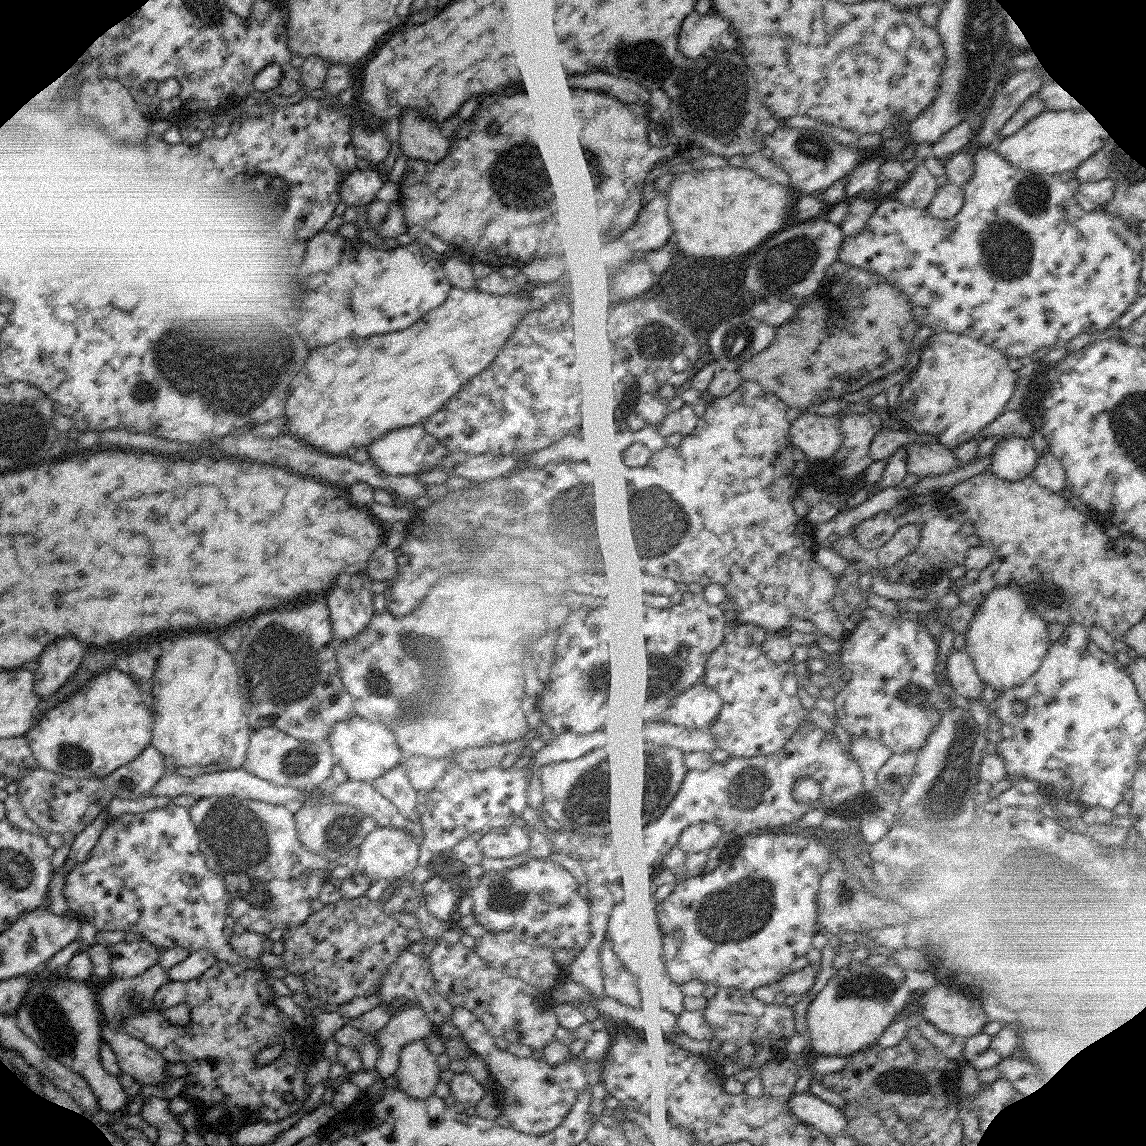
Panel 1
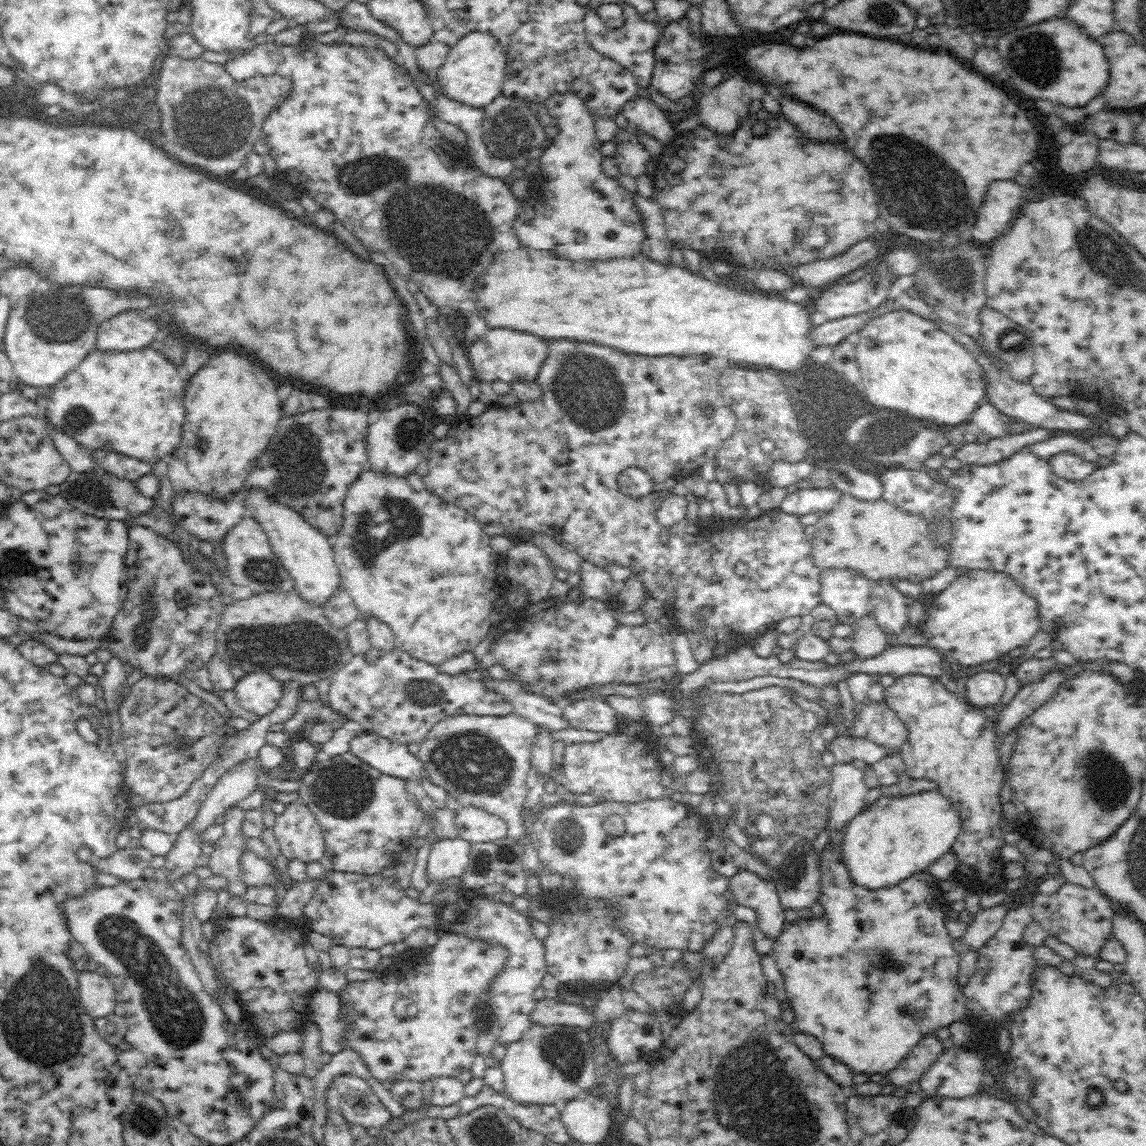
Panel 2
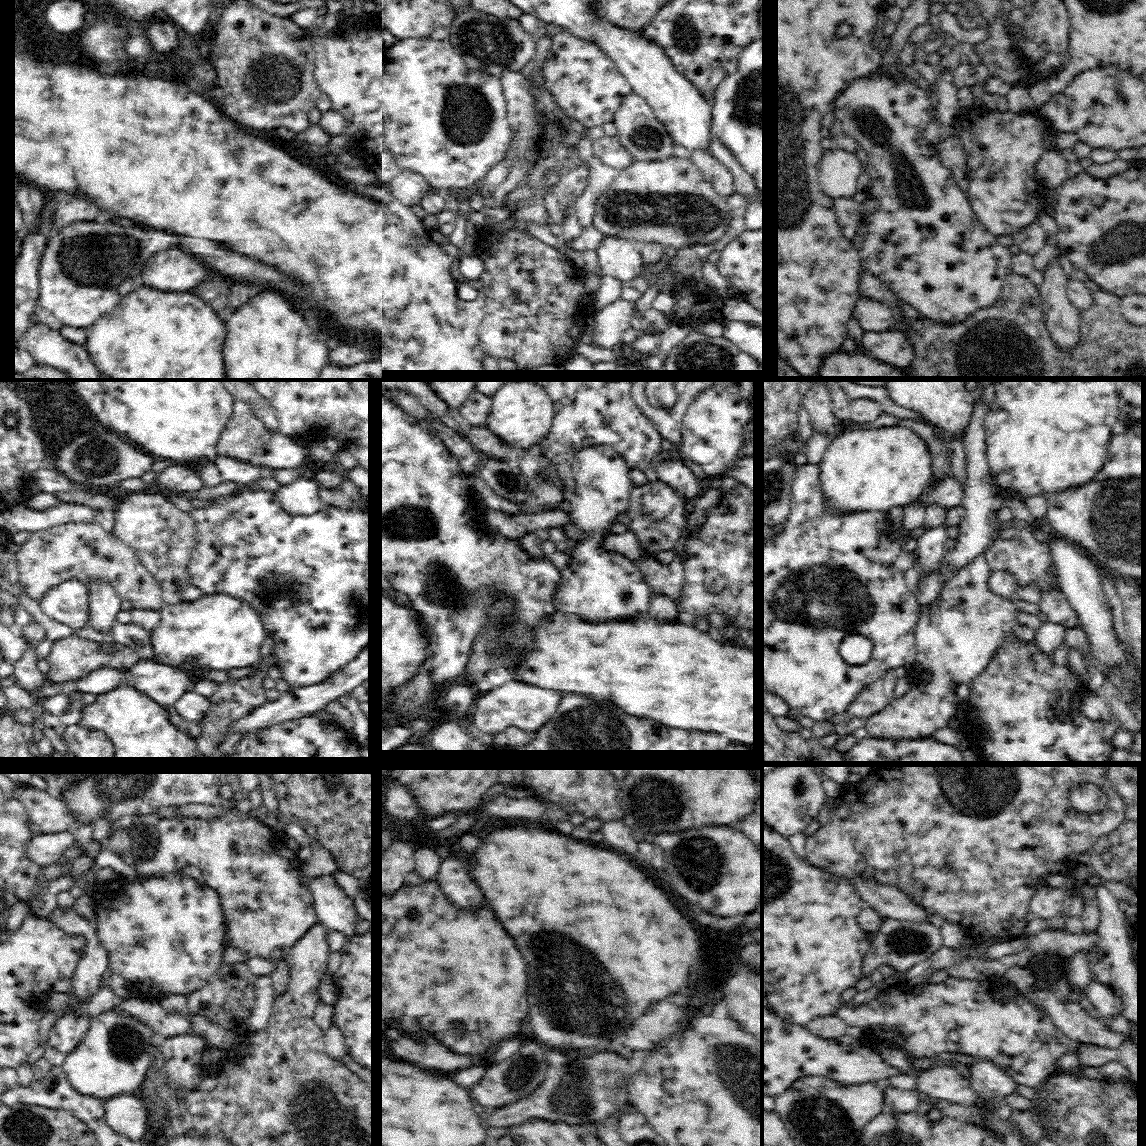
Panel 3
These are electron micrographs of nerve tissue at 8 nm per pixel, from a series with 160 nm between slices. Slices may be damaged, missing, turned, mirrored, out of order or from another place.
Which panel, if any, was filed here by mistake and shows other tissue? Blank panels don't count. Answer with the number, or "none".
none

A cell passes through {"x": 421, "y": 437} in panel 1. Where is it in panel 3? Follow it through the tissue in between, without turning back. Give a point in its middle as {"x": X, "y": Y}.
{"x": 516, "y": 705}

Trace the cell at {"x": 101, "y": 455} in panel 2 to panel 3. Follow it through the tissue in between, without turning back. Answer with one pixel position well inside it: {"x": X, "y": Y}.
{"x": 498, "y": 6}

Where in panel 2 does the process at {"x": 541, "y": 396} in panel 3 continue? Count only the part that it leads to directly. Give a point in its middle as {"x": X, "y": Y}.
{"x": 475, "y": 72}

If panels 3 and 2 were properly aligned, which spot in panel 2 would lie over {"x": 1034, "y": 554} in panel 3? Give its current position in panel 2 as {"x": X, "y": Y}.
{"x": 1073, "y": 892}

